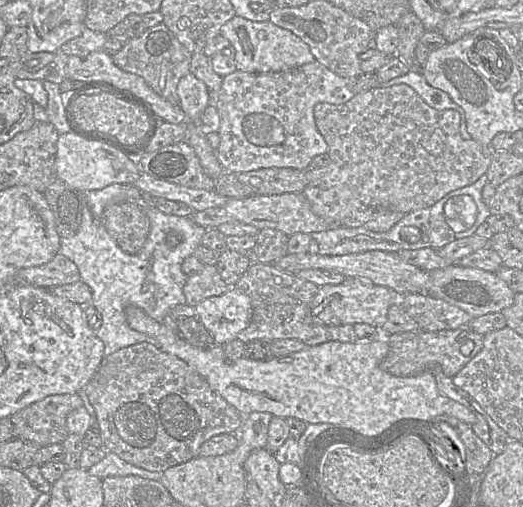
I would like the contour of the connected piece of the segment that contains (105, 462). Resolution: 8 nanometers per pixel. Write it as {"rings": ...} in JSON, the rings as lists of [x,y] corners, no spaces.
{"rings":[[[107,452],[106,456],[100,462],[93,465],[88,472],[102,480],[107,477],[128,475],[150,480],[160,480],[164,473],[163,471],[149,471],[129,464],[112,452]]]}

